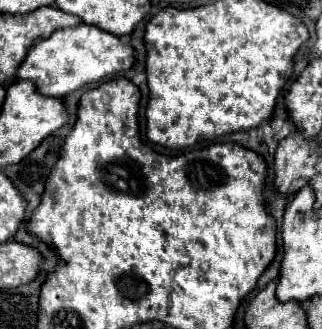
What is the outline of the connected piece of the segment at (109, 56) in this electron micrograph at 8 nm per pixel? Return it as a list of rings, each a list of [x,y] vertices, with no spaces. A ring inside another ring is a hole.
[[[78,25],[58,29],[52,37],[38,41],[18,69],[18,79],[30,79],[36,83],[40,93],[52,97],[64,97],[84,85],[98,83],[120,71],[128,71],[134,65],[134,47],[130,41],[122,41],[118,35],[102,31],[96,25]]]

